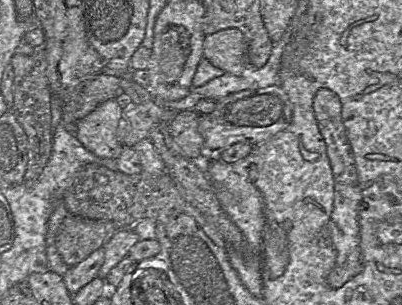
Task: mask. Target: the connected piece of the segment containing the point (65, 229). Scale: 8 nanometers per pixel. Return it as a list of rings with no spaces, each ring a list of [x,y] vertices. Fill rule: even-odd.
[[[68,214],[57,231],[57,251],[67,266],[74,266],[104,247],[118,228],[111,221],[91,220]]]

